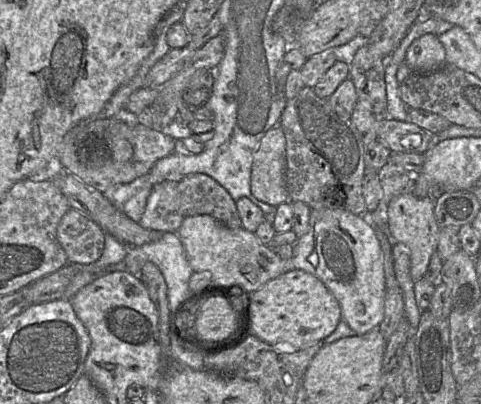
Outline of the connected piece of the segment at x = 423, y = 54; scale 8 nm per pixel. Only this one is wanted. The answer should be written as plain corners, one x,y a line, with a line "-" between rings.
427,33
414,40
406,51
406,65
412,72
430,73
446,63
446,52
434,34

